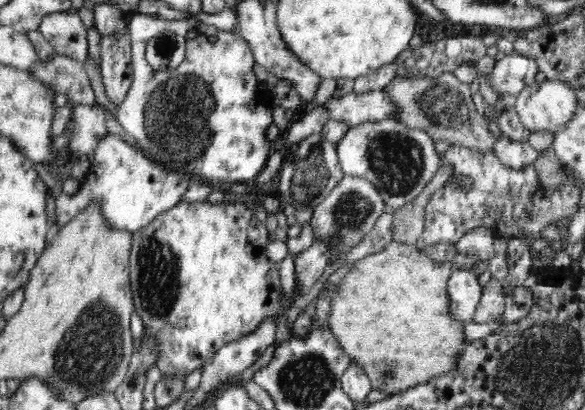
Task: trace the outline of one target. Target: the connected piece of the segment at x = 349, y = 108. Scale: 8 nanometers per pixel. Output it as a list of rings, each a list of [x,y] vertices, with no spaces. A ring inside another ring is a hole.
[[[353,91],[342,97],[331,97],[316,107],[327,111],[330,119],[343,121],[348,127],[398,116],[398,107],[394,106],[389,96],[379,91]]]

